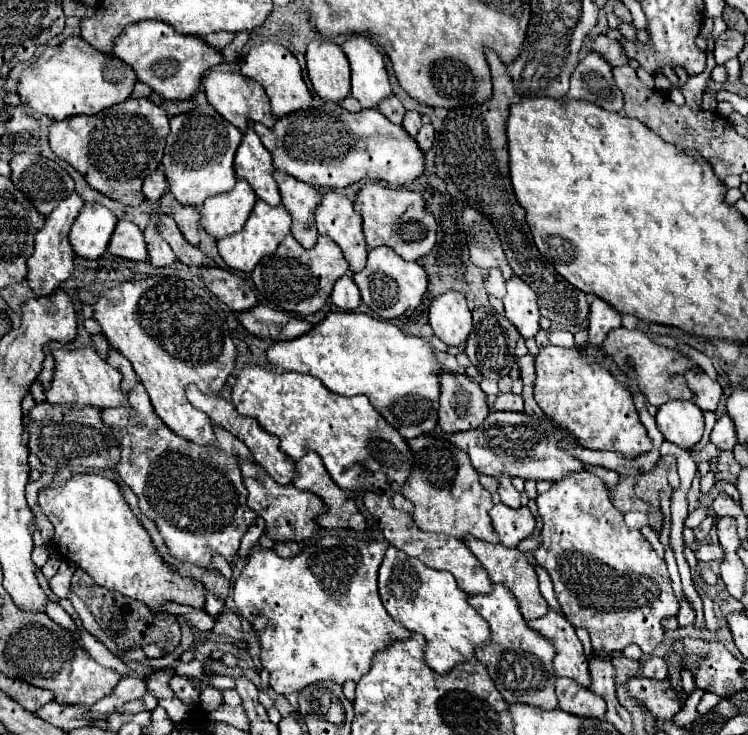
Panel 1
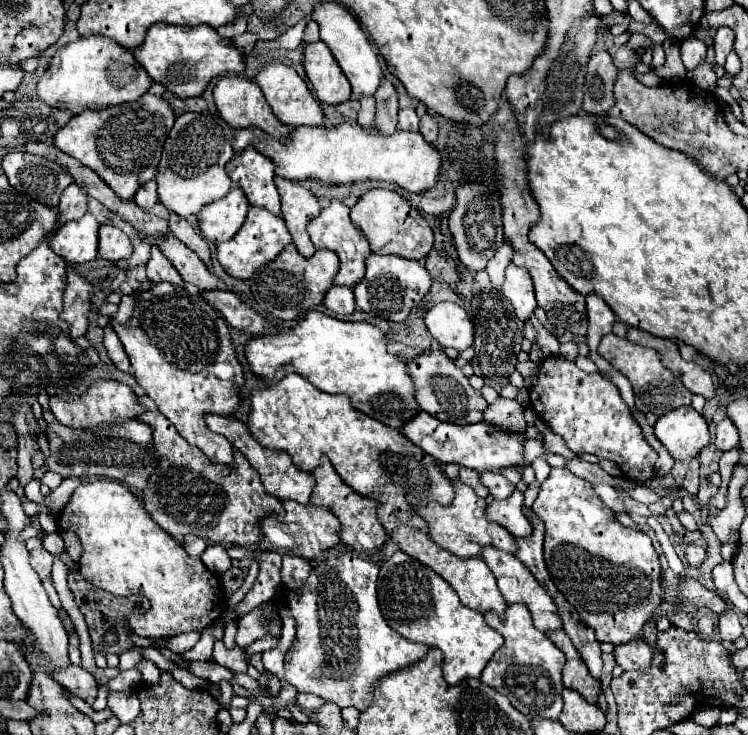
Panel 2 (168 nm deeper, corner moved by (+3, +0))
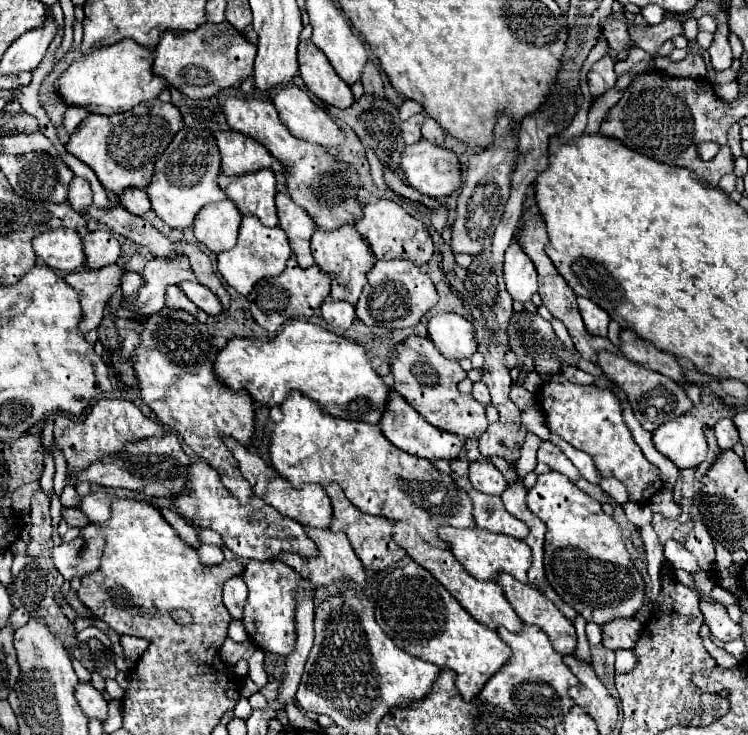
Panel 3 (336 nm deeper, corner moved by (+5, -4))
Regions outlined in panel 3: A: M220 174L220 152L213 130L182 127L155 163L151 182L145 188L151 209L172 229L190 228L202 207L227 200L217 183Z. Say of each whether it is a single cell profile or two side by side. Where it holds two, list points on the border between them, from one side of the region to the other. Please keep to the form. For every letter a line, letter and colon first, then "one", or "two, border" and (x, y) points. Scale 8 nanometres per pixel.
A: one

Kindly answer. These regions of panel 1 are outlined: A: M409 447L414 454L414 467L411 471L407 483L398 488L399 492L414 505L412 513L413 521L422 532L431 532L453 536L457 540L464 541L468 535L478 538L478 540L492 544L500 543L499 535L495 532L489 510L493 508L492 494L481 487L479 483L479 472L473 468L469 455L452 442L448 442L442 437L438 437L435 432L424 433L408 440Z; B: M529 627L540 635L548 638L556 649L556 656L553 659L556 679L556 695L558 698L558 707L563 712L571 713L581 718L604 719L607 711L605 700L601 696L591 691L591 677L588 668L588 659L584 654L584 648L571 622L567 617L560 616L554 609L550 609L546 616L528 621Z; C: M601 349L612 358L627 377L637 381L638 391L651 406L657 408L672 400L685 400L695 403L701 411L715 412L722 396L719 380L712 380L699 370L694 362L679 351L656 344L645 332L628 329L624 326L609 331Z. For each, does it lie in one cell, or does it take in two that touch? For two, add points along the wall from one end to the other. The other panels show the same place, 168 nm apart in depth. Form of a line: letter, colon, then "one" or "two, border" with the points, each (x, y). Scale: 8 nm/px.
A: one
B: two, border (557, 677), (565, 676), (572, 678), (589, 689)
C: two, border (698, 370), (691, 368), (684, 374), (684, 380), (693, 395), (692, 400)

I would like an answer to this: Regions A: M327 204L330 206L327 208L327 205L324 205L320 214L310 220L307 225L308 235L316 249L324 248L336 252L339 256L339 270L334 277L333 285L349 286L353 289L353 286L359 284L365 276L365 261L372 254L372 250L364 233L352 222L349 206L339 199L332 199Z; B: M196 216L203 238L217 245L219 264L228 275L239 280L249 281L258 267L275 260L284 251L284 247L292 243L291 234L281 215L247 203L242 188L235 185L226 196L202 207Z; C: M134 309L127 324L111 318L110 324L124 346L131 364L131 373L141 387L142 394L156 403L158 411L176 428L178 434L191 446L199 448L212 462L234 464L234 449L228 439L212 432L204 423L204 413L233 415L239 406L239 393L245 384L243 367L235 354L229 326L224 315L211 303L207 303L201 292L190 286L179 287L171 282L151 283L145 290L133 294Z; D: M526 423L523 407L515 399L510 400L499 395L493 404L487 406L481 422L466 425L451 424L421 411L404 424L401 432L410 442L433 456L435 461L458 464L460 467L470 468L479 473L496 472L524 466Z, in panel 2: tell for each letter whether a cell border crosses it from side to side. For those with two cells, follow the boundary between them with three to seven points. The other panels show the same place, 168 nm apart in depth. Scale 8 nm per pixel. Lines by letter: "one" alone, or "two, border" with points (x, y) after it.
A: one
B: two, border (251, 205), (247, 210), (243, 224), (229, 239), (221, 241), (217, 245)
C: one
D: two, border (482, 419), (505, 429), (524, 432)

